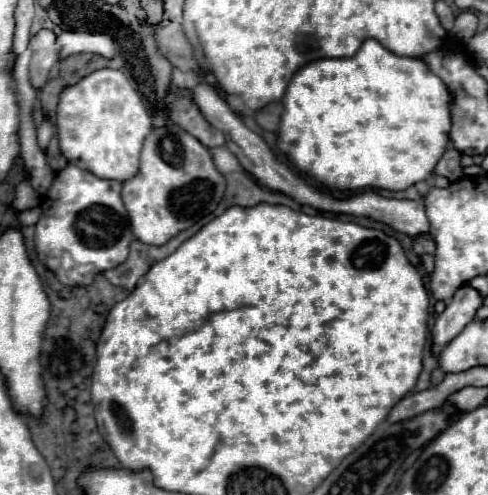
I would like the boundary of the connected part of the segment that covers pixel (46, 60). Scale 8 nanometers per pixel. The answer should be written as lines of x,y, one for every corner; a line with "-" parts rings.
39,30
35,36
31,36
29,50
33,52
29,66
31,84
33,88
41,88
47,82
53,64
59,60
59,46
53,30

